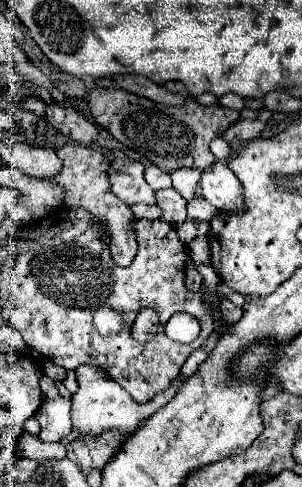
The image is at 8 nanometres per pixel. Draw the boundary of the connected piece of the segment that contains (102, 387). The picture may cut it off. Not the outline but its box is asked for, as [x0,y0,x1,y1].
[71,365,185,435]

